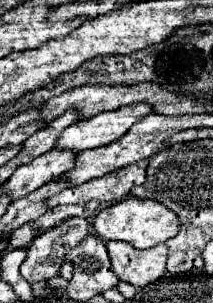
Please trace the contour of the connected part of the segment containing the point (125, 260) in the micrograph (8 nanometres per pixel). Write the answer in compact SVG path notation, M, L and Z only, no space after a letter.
M109 241L107 249L119 281L131 283L133 287L145 287L165 275L165 243L159 243L147 251L139 251L125 241Z

